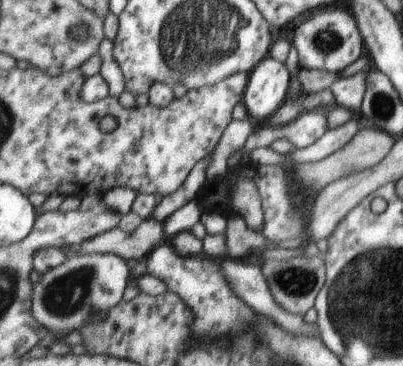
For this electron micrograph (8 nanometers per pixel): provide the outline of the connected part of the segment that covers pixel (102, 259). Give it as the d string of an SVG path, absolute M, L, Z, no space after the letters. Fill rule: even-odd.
M112 253L72 254L72 257L68 258L62 266L46 272L42 275L40 282L34 284L34 294L32 294L33 314L49 331L80 330L90 320L92 314L109 312L122 302L124 290L128 288L128 283L132 280L130 268L128 261Z

